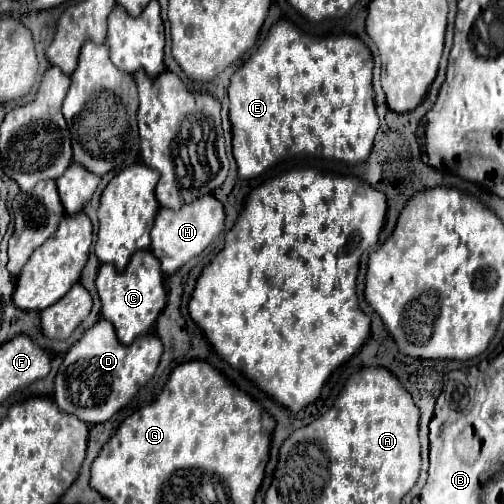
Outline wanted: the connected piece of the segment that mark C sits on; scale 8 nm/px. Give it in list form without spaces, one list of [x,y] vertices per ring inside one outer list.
[[[138,250],[122,274],[116,272],[112,264],[102,264],[96,278],[96,288],[102,302],[102,318],[110,320],[122,344],[132,344],[138,336],[148,334],[162,308],[166,306],[166,288],[160,262],[150,250]]]

